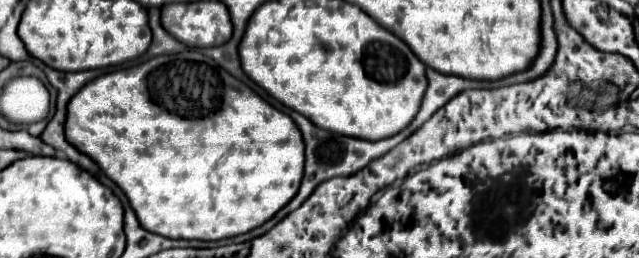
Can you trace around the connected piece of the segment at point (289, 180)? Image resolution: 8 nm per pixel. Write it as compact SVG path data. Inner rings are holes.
M194 49L176 53L176 55L154 57L142 65L122 69L122 71L112 71L108 75L100 75L94 81L86 83L68 103L66 137L78 151L82 151L90 159L94 159L100 165L100 169L126 193L126 197L130 199L130 205L136 211L136 217L144 229L150 229L152 233L162 233L162 237L170 237L170 239L218 241L218 239L234 237L240 233L248 233L248 231L264 225L268 219L272 219L298 193L300 181L304 177L305 145L302 133L294 125L292 117L274 109L260 95L256 95L246 83L232 77L214 59L202 55Z

